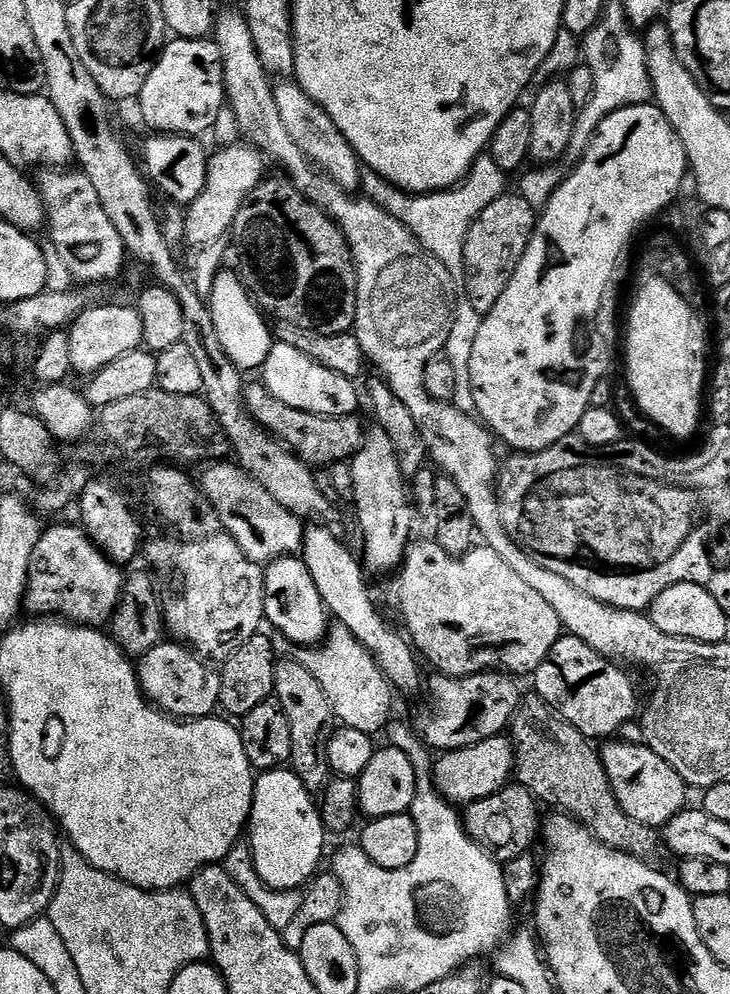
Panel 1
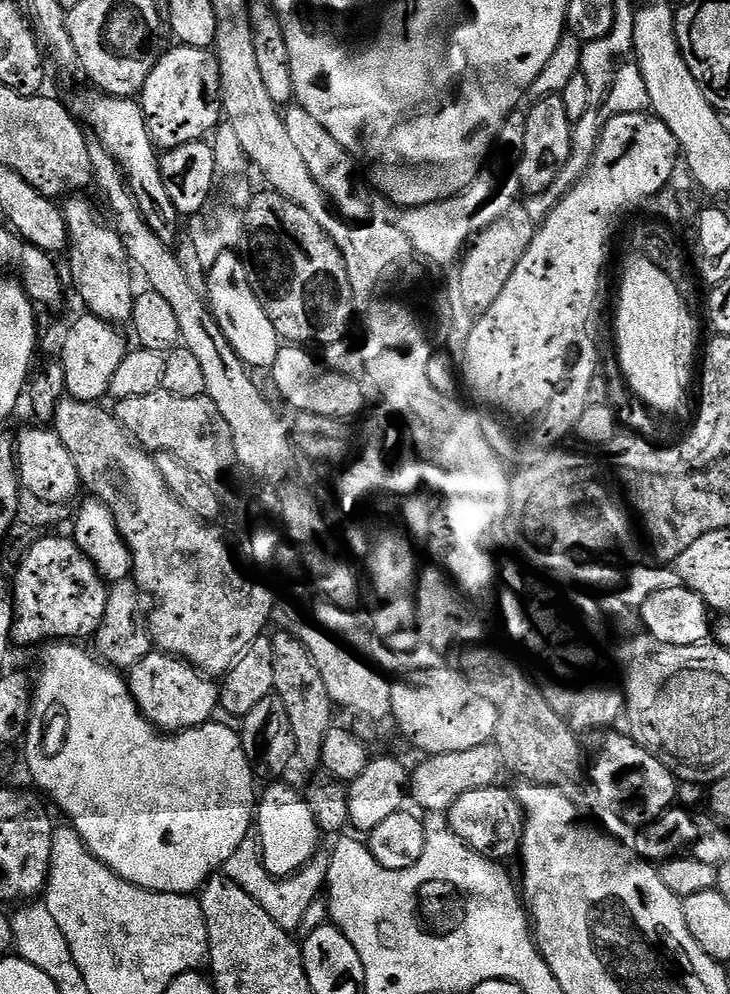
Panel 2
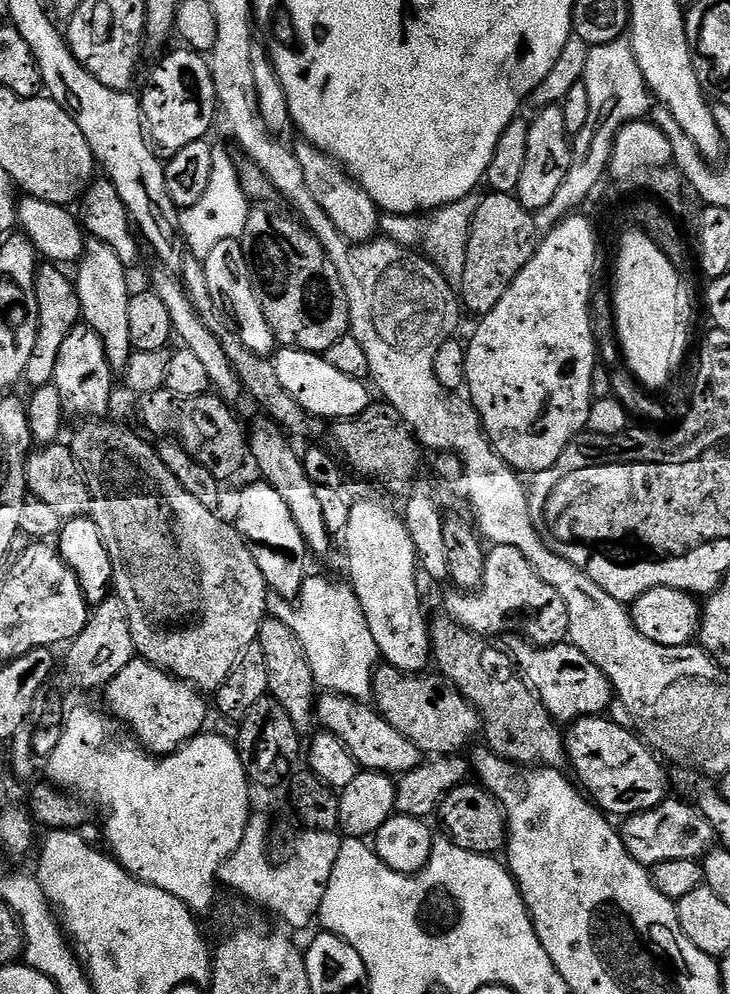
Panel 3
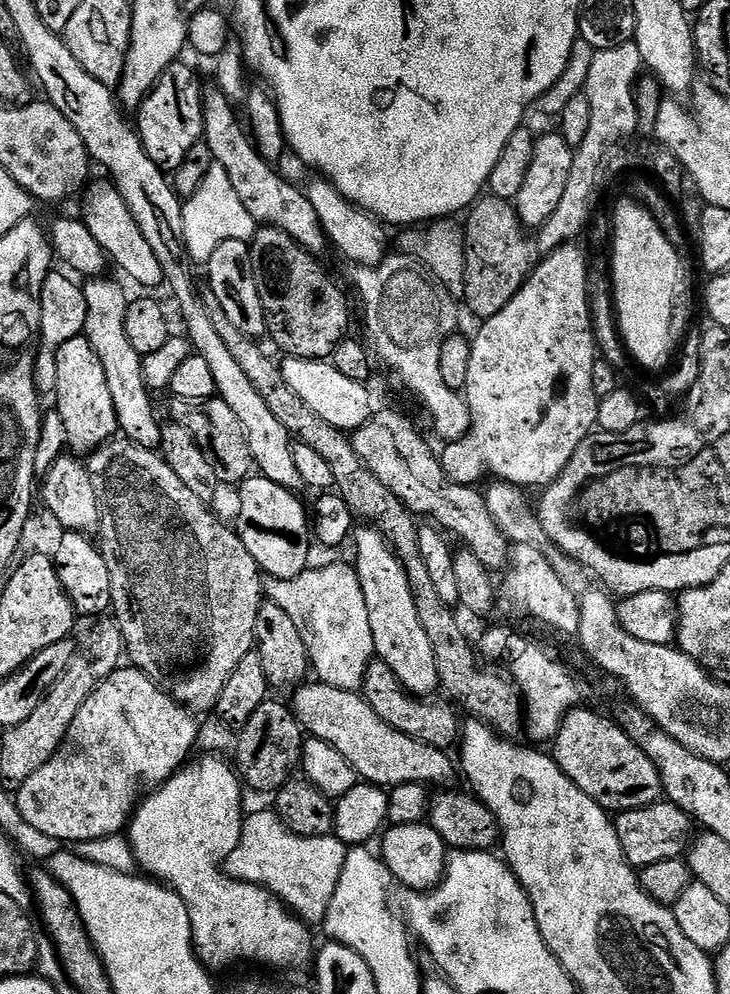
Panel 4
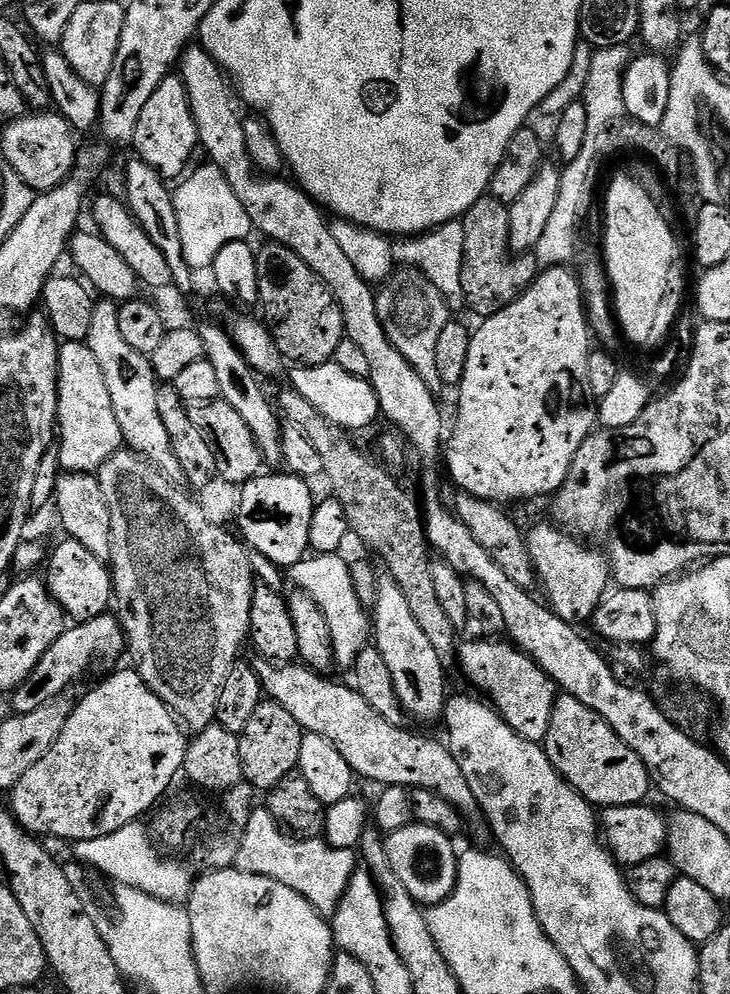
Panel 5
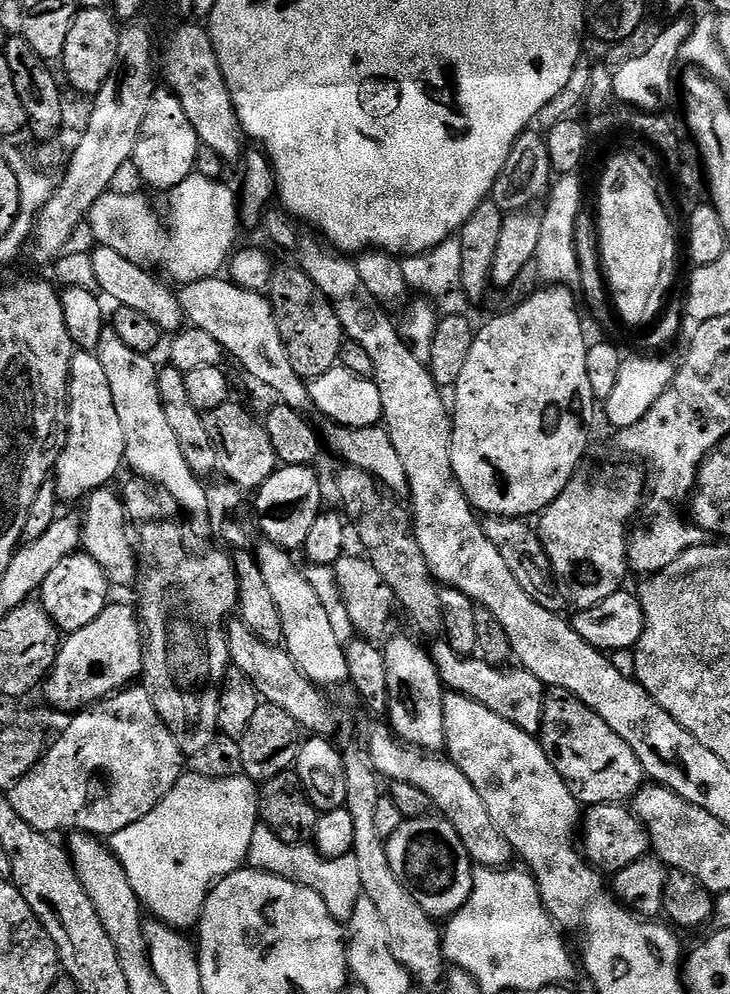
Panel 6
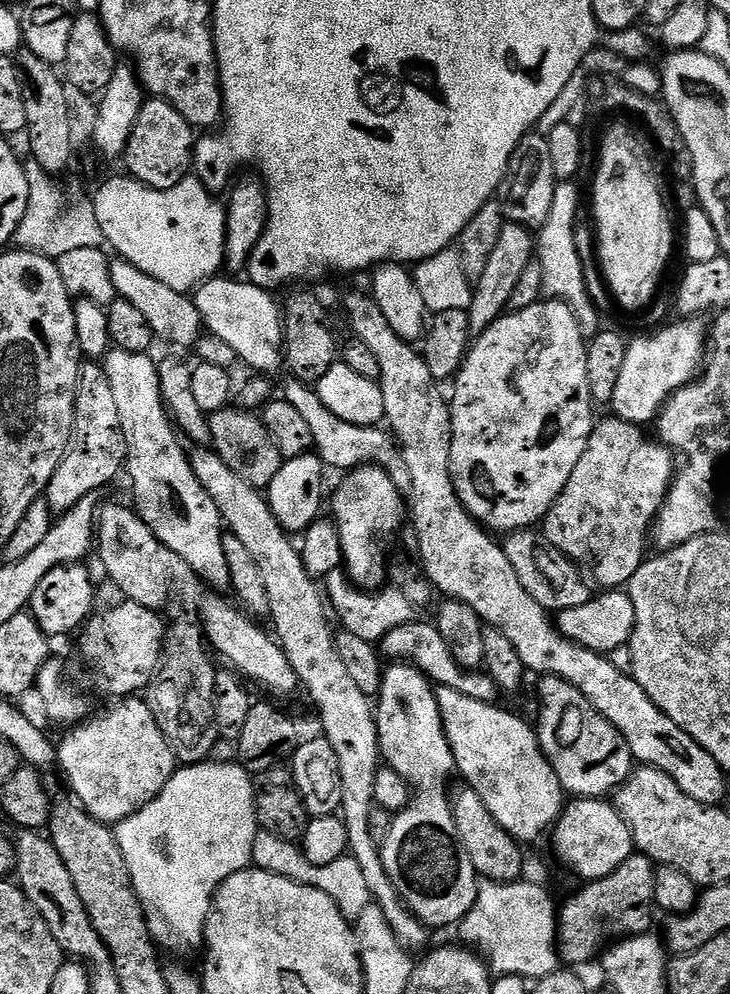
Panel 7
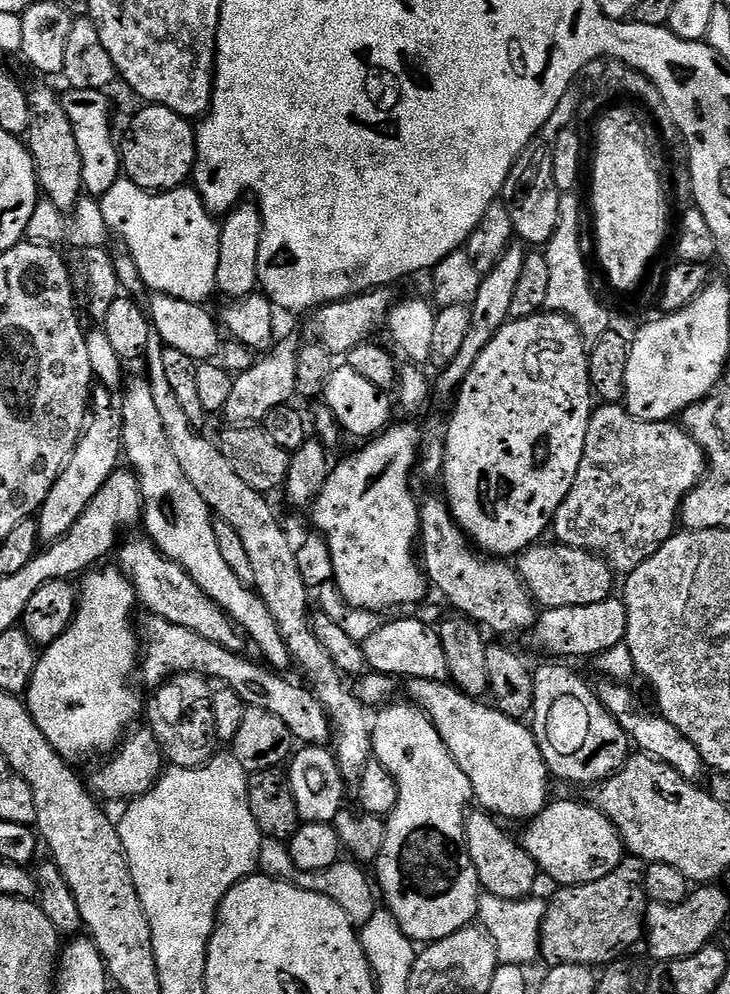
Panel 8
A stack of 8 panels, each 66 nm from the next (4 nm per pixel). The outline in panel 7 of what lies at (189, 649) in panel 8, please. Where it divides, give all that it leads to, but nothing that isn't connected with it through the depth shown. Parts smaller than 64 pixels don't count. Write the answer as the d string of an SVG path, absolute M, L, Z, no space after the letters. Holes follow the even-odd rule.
M125 599L124 604L116 604L109 612L93 615L82 629L80 656L92 675L92 684L104 696L112 698L132 698L143 693L157 679L162 663L162 649L166 644L166 624L163 624L161 613L155 608L147 608L138 602Z

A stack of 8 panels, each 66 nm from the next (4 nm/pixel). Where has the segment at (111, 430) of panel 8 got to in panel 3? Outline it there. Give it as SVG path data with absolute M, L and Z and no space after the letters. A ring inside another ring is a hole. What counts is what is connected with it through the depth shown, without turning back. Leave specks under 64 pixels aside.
M87 326L74 327L56 353L52 383L62 394L62 406L69 417L104 418L112 404L112 376L114 370L106 358L102 340Z

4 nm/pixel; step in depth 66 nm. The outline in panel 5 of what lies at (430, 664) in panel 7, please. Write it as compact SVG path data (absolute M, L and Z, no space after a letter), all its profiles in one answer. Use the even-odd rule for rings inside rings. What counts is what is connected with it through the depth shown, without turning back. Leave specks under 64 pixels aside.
M479 638L459 645L458 668L477 688L481 697L487 698L508 725L526 742L543 745L550 730L550 714L558 695L556 683L542 670L542 666L527 656L515 644L504 638Z

